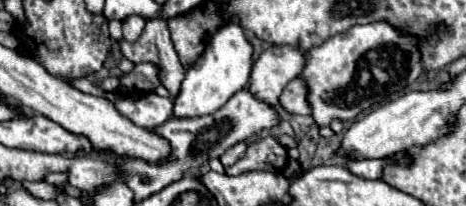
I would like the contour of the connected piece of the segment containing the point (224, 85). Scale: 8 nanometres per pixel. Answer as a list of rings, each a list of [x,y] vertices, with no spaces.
[[[229,23],[219,27],[217,33],[211,35],[211,39],[207,41],[205,51],[199,55],[193,67],[185,71],[181,91],[173,101],[173,117],[193,119],[193,117],[215,113],[219,107],[223,107],[227,99],[231,99],[237,91],[247,87],[249,73],[251,73],[251,55],[253,55],[253,47],[249,45],[239,25]]]

